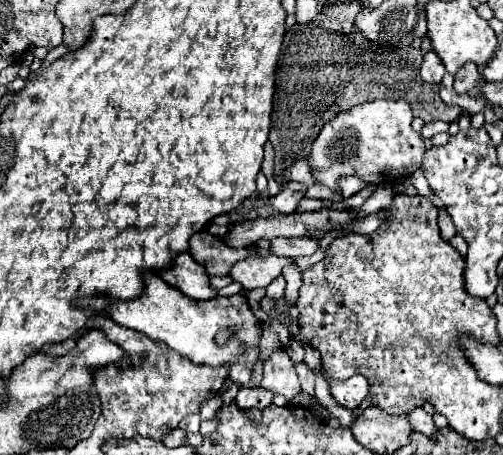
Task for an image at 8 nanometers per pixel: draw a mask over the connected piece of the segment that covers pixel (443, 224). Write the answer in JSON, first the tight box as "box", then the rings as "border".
{"box":[438,211,456,241],"border":[[[440,211],[440,215],[438,215],[438,225],[440,225],[440,237],[442,237],[444,241],[450,241],[450,239],[456,235],[454,225],[452,225],[450,219],[446,217],[446,211]]]}

